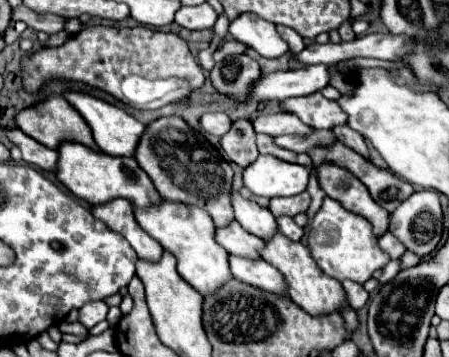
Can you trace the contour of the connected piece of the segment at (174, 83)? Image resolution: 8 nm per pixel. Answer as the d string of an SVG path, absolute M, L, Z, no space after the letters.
M141 25L133 29L87 27L79 35L69 37L61 47L45 47L29 59L23 59L21 65L27 91L37 91L43 81L53 77L73 79L99 87L135 109L159 109L177 103L177 99L187 99L205 81L203 69L189 53L187 41L175 33L151 31Z

